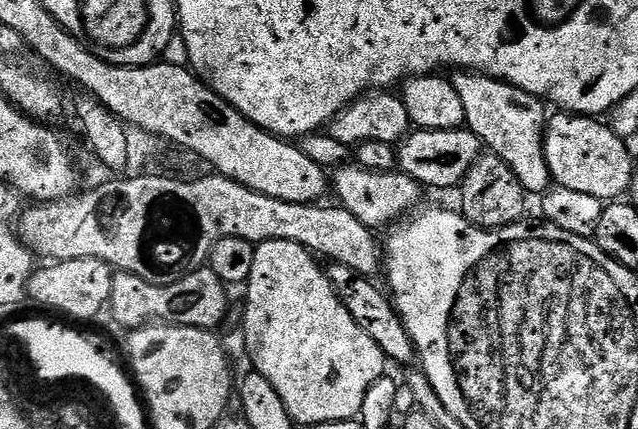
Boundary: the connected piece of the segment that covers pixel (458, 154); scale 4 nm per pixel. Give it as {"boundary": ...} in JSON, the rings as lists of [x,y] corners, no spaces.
{"boundary":[[[453,129],[452,131],[414,131],[401,142],[396,149],[396,165],[418,182],[419,185],[430,189],[450,189],[461,186],[468,171],[483,156],[482,140],[469,129]]]}

